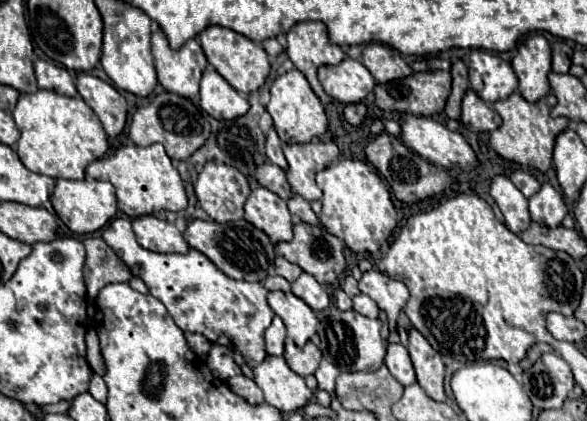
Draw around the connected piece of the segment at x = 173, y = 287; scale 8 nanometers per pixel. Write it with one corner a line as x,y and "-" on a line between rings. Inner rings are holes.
125,217
113,219
103,229
101,239
117,253
135,277
143,279
149,293
167,307
179,329
201,333
211,343
241,351
251,367
259,365
267,357
263,347
263,331
271,325
273,311
267,303
267,289
261,283
229,279
197,249
189,249
185,255
147,251
137,243
131,221

